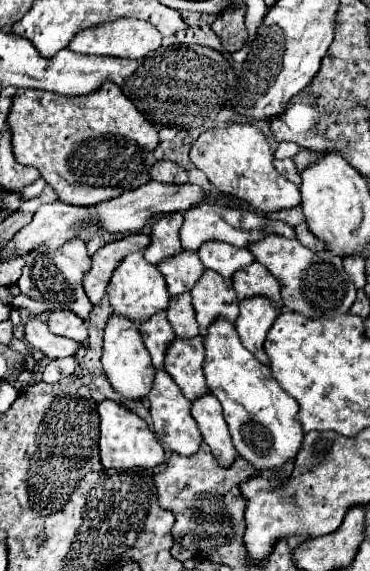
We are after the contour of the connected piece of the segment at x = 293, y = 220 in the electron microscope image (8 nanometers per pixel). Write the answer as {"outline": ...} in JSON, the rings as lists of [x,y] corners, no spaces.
{"outline":[[[300,206],[288,208],[288,210],[278,210],[278,212],[264,214],[264,216],[270,218],[270,220],[284,220],[284,222],[288,222],[288,224],[292,224],[292,226],[302,224],[302,222],[306,220],[306,216],[302,216],[302,208],[300,208]]]}

